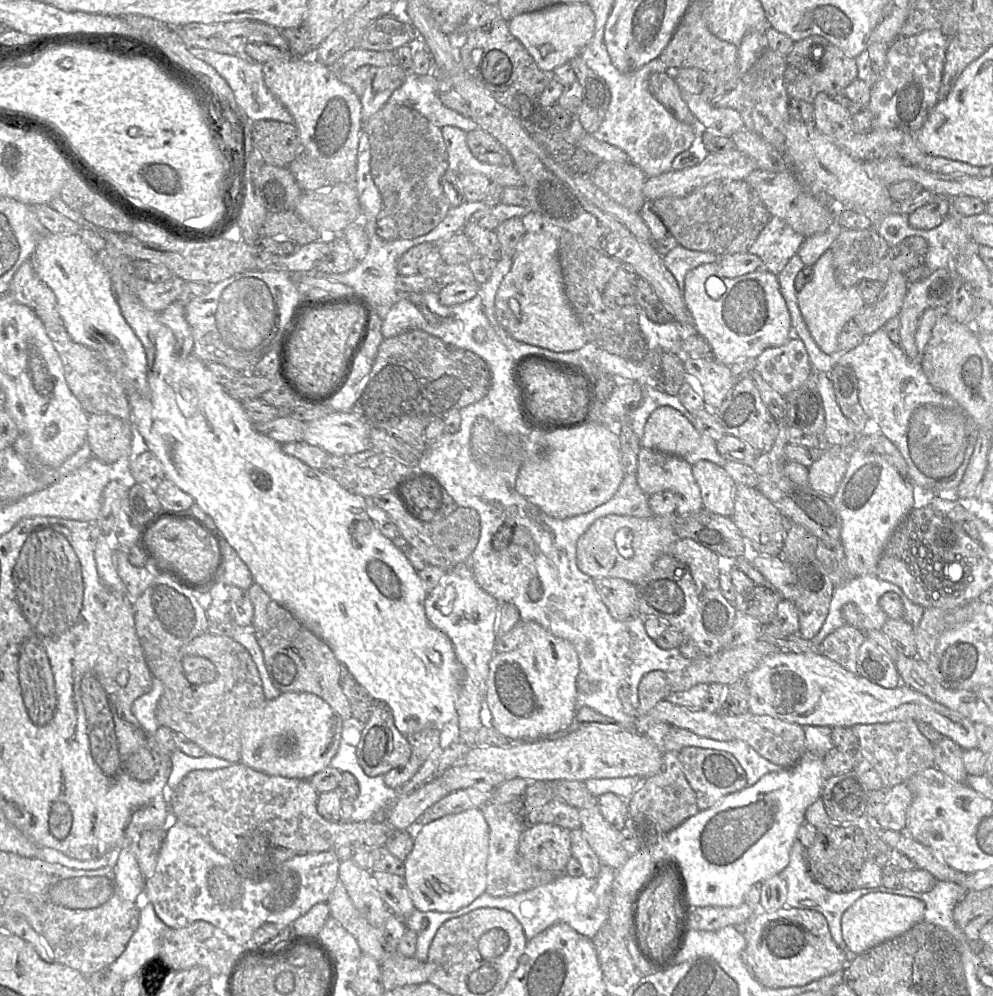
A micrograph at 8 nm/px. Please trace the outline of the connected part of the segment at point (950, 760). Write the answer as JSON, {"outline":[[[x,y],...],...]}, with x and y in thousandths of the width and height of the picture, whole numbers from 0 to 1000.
{"outline":[[[951,740],[941,747],[941,769],[959,783],[973,786],[975,776],[969,763],[969,751],[957,741]]]}

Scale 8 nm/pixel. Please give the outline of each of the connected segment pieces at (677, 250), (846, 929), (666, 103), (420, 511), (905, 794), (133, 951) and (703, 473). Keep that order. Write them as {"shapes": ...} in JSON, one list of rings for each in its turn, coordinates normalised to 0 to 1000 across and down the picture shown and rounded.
{"shapes":[[[[683,245],[668,260],[670,268],[679,277],[686,292],[689,290],[692,273],[704,266],[723,262],[723,257],[715,252],[699,252]]],[[[889,896],[874,897],[861,905],[848,919],[848,941],[853,953],[861,959],[898,943],[915,934],[920,928],[931,924],[932,908],[913,900]]],[[[675,71],[656,74],[653,81],[654,90],[682,120],[702,127],[701,119],[687,99],[686,89],[676,76]]],[[[420,479],[405,485],[405,495],[411,505],[411,511],[417,519],[426,524],[435,523],[445,505],[445,493],[448,492],[440,480]]],[[[911,785],[894,792],[893,805],[883,822],[884,827],[890,832],[910,833],[913,826],[913,813],[918,803],[919,797]]],[[[149,906],[141,914],[141,923],[139,931],[132,943],[130,944],[124,957],[109,971],[121,979],[124,983],[129,983],[137,978],[141,978],[145,975],[146,983],[149,982],[147,977],[152,974],[153,966],[157,965],[157,962],[161,960],[161,942],[169,931],[157,918],[152,906]]],[[[704,462],[697,467],[697,475],[706,493],[708,509],[736,519],[741,485],[729,469],[714,462]]]]}

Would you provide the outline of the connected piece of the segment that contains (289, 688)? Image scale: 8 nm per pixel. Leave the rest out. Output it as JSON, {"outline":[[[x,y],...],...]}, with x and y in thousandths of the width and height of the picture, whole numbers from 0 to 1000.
{"outline":[[[255,585],[250,591],[256,617],[254,629],[263,650],[271,681],[283,696],[314,696],[330,706],[344,724],[354,720],[353,709],[342,688],[342,668],[331,649],[308,632],[290,612]]]}

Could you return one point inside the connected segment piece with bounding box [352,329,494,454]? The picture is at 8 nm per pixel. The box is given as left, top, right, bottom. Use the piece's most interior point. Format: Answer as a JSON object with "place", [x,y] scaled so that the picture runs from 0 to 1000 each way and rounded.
{"place":[419,379]}

